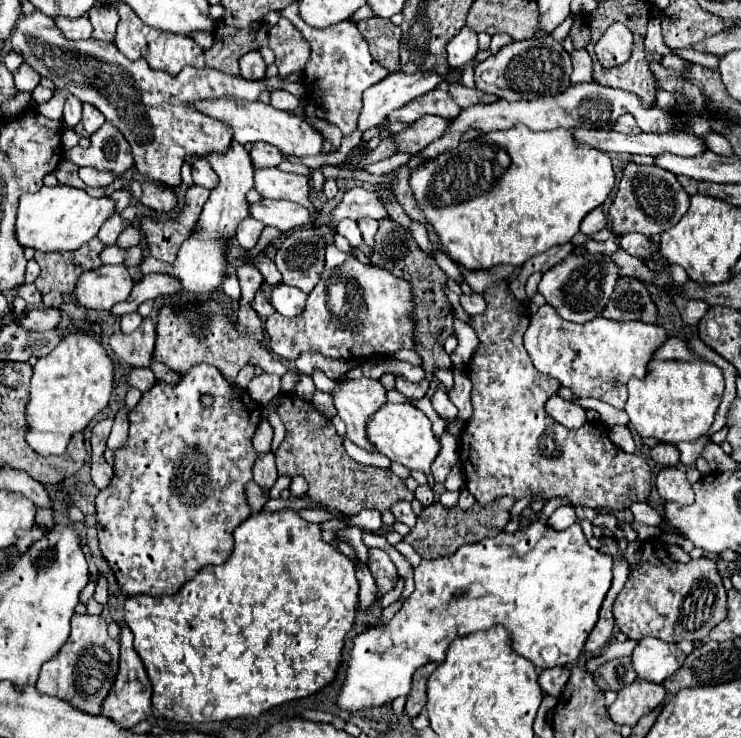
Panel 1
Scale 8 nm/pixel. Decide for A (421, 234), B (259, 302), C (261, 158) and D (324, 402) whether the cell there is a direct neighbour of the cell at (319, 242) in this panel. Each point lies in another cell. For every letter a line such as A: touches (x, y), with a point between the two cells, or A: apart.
A: apart
B: apart
C: apart
D: apart

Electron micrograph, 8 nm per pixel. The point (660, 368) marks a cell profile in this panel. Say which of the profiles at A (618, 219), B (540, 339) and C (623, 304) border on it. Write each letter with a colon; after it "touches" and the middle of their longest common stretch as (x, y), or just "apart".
A: apart
B: touches (637, 377)
C: apart

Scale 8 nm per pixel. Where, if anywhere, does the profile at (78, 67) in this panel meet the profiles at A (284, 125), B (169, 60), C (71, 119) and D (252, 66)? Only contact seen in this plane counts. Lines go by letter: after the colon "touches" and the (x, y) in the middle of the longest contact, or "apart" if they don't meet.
A: touches (216, 117)
B: touches (152, 67)
C: touches (76, 97)
D: touches (249, 79)

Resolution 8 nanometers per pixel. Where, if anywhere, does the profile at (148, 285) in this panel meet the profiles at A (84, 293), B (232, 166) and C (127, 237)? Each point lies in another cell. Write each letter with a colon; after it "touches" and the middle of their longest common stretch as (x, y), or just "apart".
A: touches (124, 299)
B: touches (167, 273)
C: apart

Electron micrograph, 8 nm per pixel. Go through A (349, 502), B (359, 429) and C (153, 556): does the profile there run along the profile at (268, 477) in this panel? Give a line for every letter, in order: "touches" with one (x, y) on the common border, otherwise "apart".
A: touches (275, 465)
B: apart
C: touches (253, 466)

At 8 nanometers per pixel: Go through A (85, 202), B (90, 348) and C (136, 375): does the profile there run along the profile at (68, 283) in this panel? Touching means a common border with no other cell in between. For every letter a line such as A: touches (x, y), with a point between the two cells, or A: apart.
A: touches (67, 250)
B: apart
C: apart

